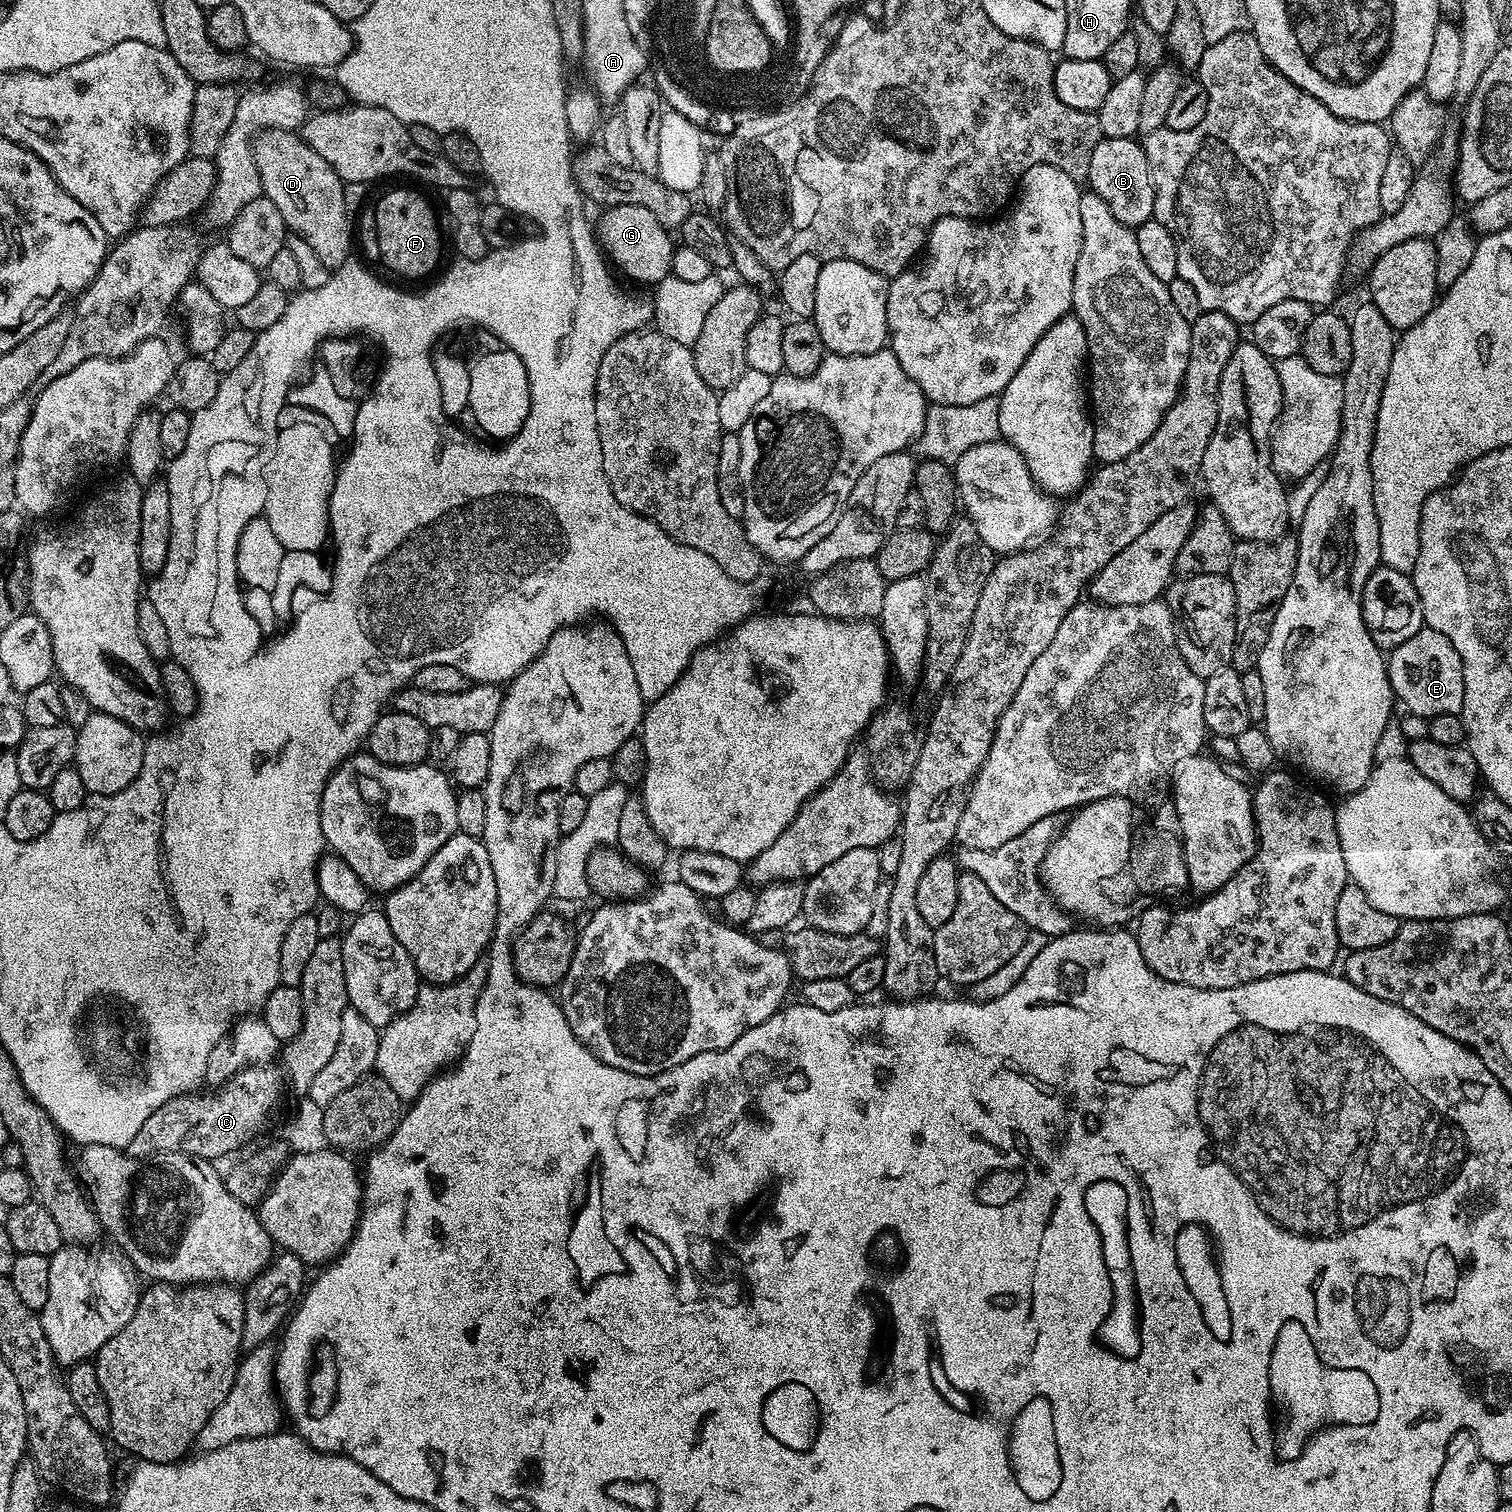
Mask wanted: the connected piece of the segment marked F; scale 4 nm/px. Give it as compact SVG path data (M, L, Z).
M392 188L377 202L376 248L385 266L408 280L428 276L436 267L441 267L440 224L422 193L412 188Z

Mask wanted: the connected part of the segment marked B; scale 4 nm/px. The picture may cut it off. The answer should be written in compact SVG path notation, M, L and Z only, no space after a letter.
M1101 138L1098 146L1094 146L1094 158L1090 158L1087 183L1091 191L1097 192L1102 202L1110 206L1114 218L1126 227L1135 230L1142 222L1153 219L1156 191L1152 185L1148 156L1139 139Z

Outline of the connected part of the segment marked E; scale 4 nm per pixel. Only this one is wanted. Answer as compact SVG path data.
M1423 627L1418 630L1414 638L1406 638L1402 646L1391 649L1388 660L1388 677L1392 683L1392 695L1400 700L1416 716L1431 718L1438 714L1460 715L1462 710L1462 698L1464 697L1464 679L1462 678L1462 658L1458 658L1458 650L1438 630Z

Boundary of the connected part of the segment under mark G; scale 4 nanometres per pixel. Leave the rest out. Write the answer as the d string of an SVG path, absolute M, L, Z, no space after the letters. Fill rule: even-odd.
M614 206L604 208L602 214L604 217L600 220L600 228L598 224L598 240L607 259L609 256L630 279L637 280L640 284L655 286L663 279L669 278L672 270L674 243L672 244L671 238L668 237L671 236L669 229L664 228L662 222L658 222L658 218L654 218L654 214L646 210L646 206Z

